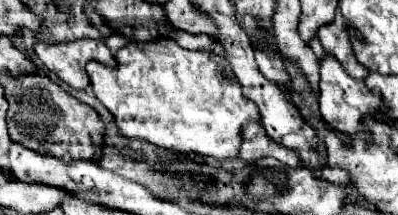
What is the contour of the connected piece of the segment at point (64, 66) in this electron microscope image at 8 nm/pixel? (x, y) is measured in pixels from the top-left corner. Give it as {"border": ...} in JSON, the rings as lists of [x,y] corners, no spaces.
{"border":[[[69,42],[67,46],[35,44],[35,52],[51,72],[77,90],[85,90],[91,84],[85,70],[87,62],[95,60],[109,68],[117,66],[115,56],[103,42]]]}

